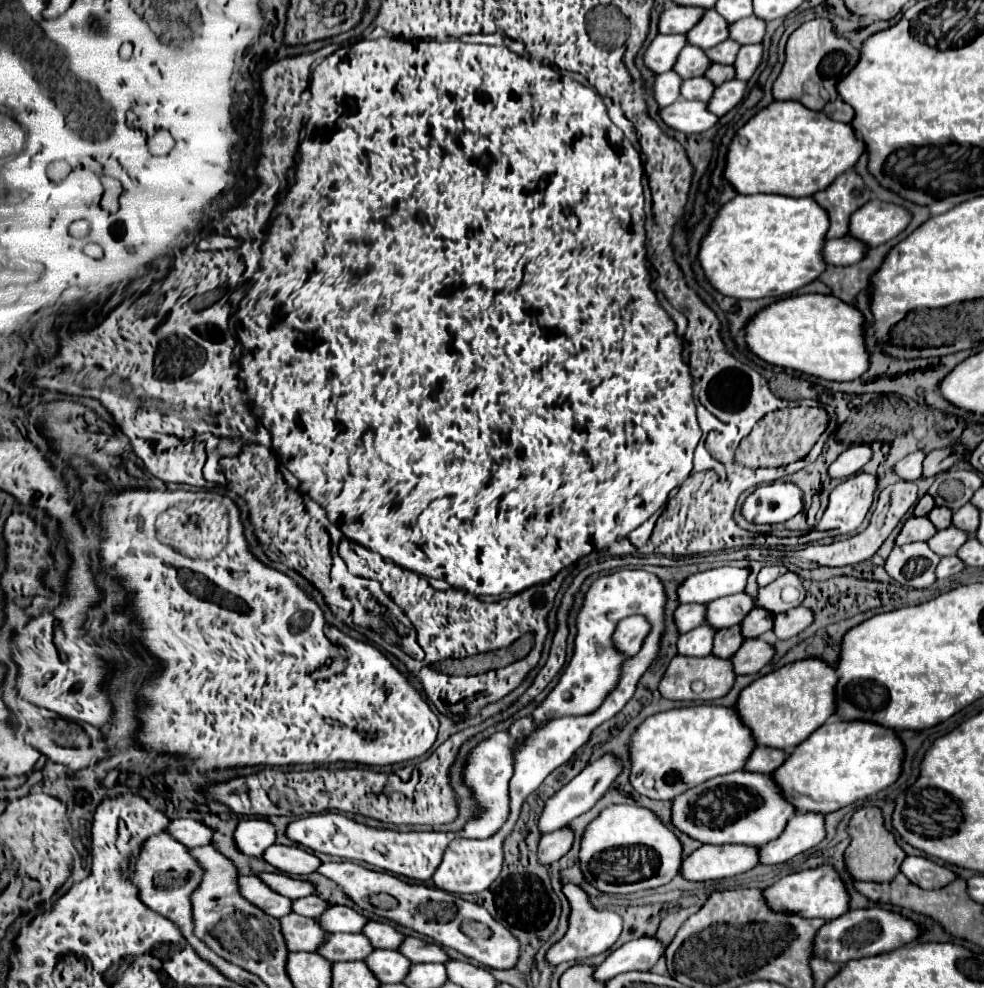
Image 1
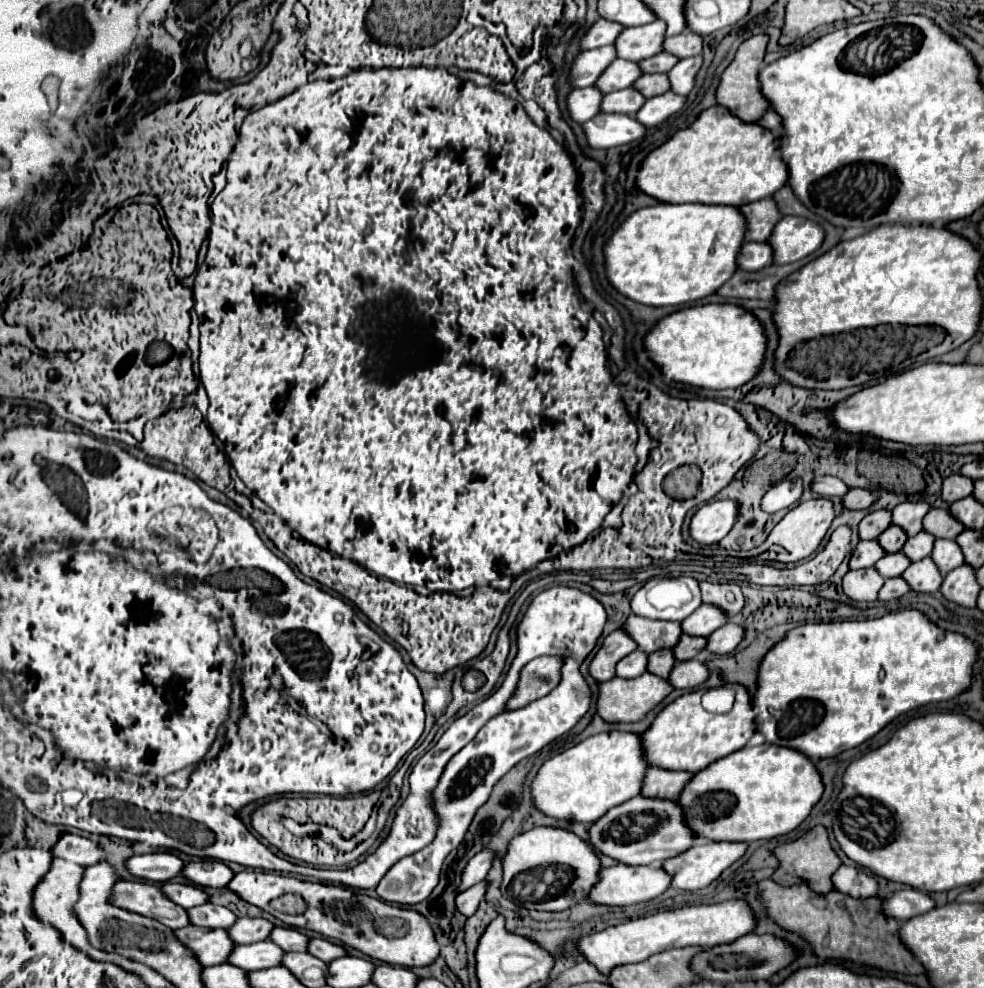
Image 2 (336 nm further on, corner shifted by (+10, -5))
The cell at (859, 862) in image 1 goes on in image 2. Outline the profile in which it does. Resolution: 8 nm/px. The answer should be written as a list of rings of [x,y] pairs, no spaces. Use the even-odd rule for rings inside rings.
[[[816,825],[810,831],[806,831],[800,839],[786,843],[786,845],[778,845],[772,853],[778,859],[778,867],[770,877],[772,881],[776,881],[780,885],[792,885],[792,877],[798,877],[798,879],[806,881],[806,885],[812,891],[816,891],[818,895],[826,895],[832,889],[830,875],[840,867],[840,859],[838,859],[838,855],[834,855],[834,849],[828,841],[828,831],[824,827]]]

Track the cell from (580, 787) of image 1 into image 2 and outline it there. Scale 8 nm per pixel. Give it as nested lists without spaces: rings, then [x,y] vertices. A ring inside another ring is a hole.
[[[480,851],[478,855],[474,855],[474,857],[468,861],[468,865],[464,867],[456,891],[460,893],[460,891],[466,891],[468,887],[480,883],[480,881],[486,877],[486,873],[488,873],[490,863],[492,863],[492,851]]]

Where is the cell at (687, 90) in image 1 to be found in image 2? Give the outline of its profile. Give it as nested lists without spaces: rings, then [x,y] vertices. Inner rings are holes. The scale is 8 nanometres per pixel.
[[[632,87],[622,89],[622,91],[614,91],[610,95],[604,95],[602,103],[600,103],[600,113],[626,113],[626,115],[634,115],[634,111],[638,111],[638,107],[642,107],[644,97],[638,95],[638,91],[634,91]]]

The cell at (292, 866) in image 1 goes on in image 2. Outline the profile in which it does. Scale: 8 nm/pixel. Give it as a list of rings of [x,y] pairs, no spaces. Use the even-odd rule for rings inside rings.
[[[192,861],[186,863],[180,875],[198,887],[226,887],[226,883],[234,877],[234,873],[220,861]]]

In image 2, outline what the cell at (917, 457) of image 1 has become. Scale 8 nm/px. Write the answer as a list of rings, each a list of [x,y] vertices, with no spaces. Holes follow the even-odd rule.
[[[816,477],[810,483],[810,489],[820,497],[832,497],[832,495],[842,497],[848,491],[848,487],[836,477]]]

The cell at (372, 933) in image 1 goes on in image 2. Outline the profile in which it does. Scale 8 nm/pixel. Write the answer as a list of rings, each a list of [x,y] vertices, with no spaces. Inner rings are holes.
[[[278,925],[278,927],[274,927],[274,931],[270,931],[268,941],[278,945],[282,951],[306,951],[308,937],[292,927]]]

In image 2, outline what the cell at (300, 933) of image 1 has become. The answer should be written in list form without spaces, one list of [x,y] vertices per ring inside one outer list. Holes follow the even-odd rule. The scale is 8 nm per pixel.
[[[182,927],[172,931],[174,937],[198,959],[200,965],[224,963],[226,955],[232,951],[232,943],[224,929],[206,929],[206,927]]]

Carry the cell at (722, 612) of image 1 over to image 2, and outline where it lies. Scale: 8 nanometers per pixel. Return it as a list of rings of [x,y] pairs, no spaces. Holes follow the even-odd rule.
[[[630,615],[620,629],[636,643],[638,651],[644,653],[652,653],[658,649],[672,649],[682,635],[682,631],[678,631],[678,623],[654,621],[636,615]]]

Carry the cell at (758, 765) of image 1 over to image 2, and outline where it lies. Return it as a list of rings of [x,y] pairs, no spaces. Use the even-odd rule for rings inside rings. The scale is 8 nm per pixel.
[[[646,769],[642,779],[642,797],[656,797],[656,799],[670,799],[678,795],[680,787],[688,783],[690,773],[684,771],[664,771],[664,769]]]

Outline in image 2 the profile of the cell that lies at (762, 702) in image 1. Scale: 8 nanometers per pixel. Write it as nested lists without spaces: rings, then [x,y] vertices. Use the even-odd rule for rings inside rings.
[[[728,685],[730,689],[734,689],[734,705],[732,709],[726,713],[726,715],[714,715],[714,713],[708,713],[702,709],[700,705],[700,697],[702,697],[704,690],[698,689],[698,691],[690,691],[684,693],[682,697],[674,699],[672,703],[668,703],[656,717],[654,721],[650,723],[650,727],[646,731],[642,731],[640,739],[642,739],[642,751],[644,751],[644,757],[646,757],[646,763],[650,767],[660,767],[660,769],[666,769],[666,771],[688,771],[688,773],[696,773],[700,771],[702,767],[708,767],[712,761],[728,755],[728,753],[734,753],[738,749],[742,749],[748,739],[756,733],[754,731],[754,711],[750,707],[750,693],[742,687],[742,685]]]

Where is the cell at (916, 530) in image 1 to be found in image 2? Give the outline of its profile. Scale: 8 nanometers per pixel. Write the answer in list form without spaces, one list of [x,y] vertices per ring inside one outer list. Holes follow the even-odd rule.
[[[860,541],[850,557],[850,569],[866,569],[872,567],[886,553],[878,547],[878,541]]]

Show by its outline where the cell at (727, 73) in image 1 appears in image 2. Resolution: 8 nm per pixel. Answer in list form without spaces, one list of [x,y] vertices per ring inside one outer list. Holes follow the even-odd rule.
[[[652,73],[652,75],[642,75],[634,81],[632,85],[634,89],[638,89],[646,99],[648,97],[656,97],[656,95],[662,95],[666,91],[670,91],[668,83],[666,83],[666,75],[662,73]]]

